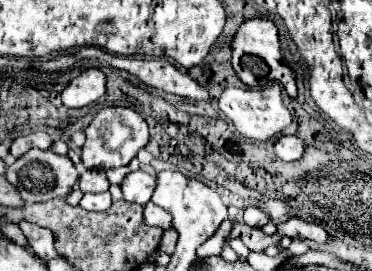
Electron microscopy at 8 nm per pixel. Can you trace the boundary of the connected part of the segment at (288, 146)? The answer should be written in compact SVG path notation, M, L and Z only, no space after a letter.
M282 135L274 143L274 153L282 161L298 161L304 155L304 147L306 147L306 143L300 137L296 137L296 135Z

